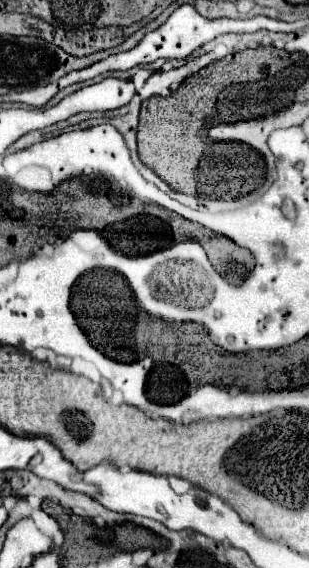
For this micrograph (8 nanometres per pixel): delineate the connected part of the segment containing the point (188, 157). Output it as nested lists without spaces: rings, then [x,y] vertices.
[[[225,57],[197,71],[185,79],[177,91],[167,97],[151,97],[141,105],[139,119],[139,157],[175,191],[189,195],[203,195],[211,199],[237,199],[243,197],[265,181],[261,153],[245,143],[215,141],[207,135],[207,117],[217,111],[217,97],[223,87],[241,81],[243,67],[239,59]]]

